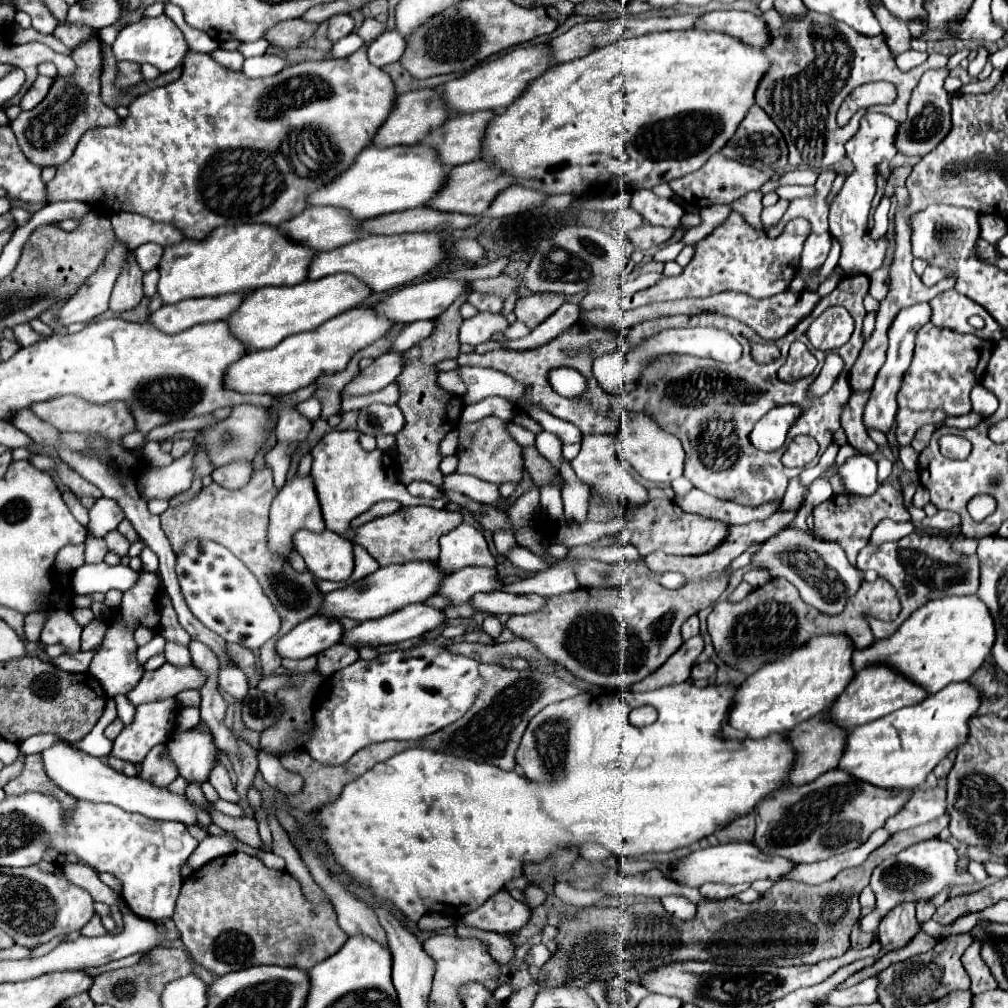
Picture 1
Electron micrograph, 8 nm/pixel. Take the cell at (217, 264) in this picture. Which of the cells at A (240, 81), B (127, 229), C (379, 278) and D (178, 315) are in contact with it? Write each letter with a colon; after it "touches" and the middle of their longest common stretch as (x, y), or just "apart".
A: touches (231, 225)
B: touches (173, 243)
C: touches (308, 264)
D: touches (204, 297)

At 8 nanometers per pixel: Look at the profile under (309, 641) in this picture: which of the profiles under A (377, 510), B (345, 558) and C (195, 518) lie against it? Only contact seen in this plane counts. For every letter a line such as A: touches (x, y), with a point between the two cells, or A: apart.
A: apart
B: apart
C: touches (289, 631)

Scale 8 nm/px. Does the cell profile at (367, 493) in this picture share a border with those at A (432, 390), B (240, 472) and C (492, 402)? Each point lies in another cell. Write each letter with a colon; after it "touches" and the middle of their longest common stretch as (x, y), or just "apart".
A: touches (398, 473)
B: apart
C: apart

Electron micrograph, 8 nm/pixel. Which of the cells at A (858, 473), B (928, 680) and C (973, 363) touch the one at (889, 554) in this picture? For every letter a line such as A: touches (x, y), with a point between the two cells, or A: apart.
A: apart
B: touches (922, 606)
C: apart

